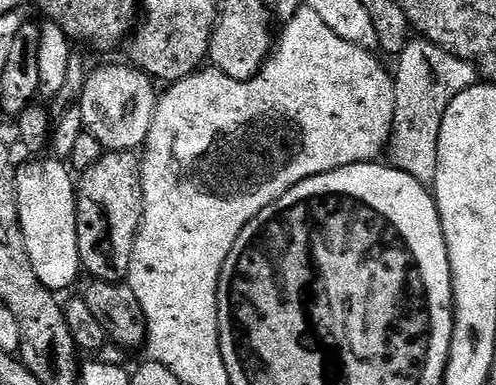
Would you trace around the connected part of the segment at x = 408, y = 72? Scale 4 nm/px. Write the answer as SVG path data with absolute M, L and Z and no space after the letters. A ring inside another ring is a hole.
M426 39L408 40L407 46L397 54L399 66L393 69L395 82L395 126L399 133L391 130L389 142L390 164L408 173L422 183L434 182L437 175L437 151L439 132L444 111L453 103L461 91L476 84L477 70L469 61L463 61L453 53L435 48Z

